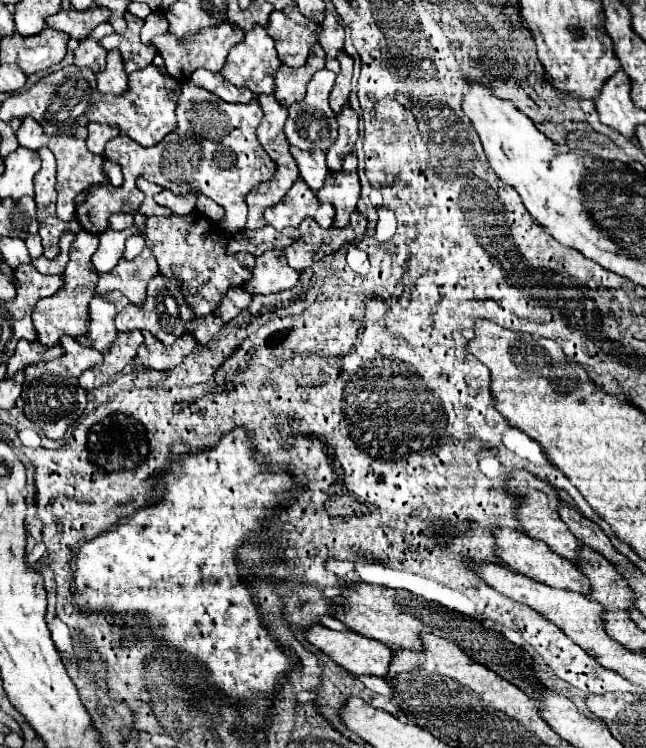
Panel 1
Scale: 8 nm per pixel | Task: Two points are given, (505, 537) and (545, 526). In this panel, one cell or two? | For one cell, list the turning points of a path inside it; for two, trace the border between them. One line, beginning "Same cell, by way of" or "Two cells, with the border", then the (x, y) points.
Two cells, with the border (521, 529), (521, 531), (525, 532), (525, 535), (541, 540), (541, 543), (548, 544), (557, 555), (564, 556), (565, 559), (575, 562)

